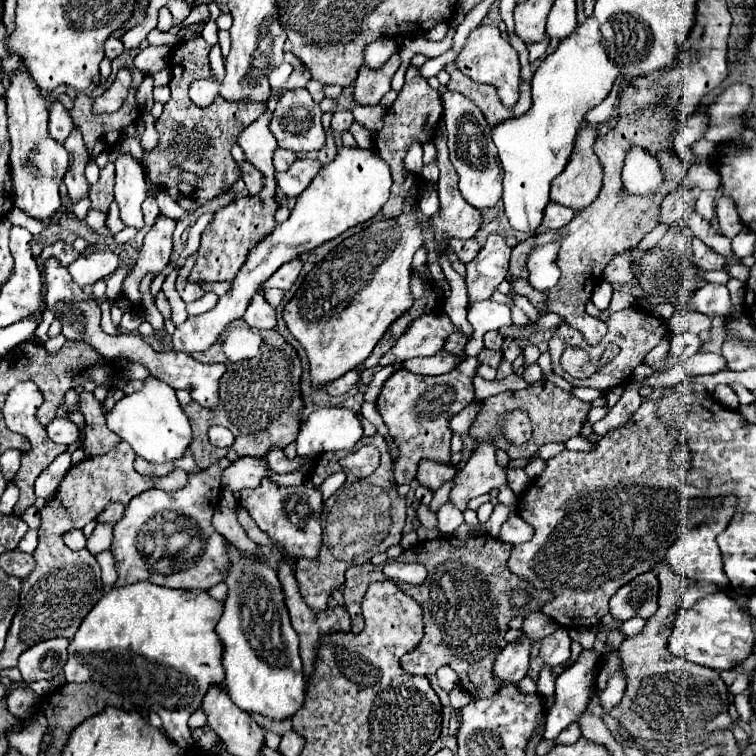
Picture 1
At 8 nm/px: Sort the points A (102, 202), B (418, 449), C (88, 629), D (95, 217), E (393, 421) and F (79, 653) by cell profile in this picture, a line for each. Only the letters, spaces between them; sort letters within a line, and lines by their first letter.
A
B E
C F
D

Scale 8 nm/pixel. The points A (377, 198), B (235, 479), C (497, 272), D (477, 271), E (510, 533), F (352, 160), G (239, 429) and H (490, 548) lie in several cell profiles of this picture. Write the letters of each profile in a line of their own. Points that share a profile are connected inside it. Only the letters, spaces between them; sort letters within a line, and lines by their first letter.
A F
B
C D
E
G
H

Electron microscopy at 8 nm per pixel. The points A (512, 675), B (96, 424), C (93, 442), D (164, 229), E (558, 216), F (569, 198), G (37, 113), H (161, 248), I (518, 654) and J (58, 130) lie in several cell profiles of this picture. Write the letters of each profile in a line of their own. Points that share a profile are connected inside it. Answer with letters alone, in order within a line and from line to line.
A I
B C
D H
E
F
G
J

